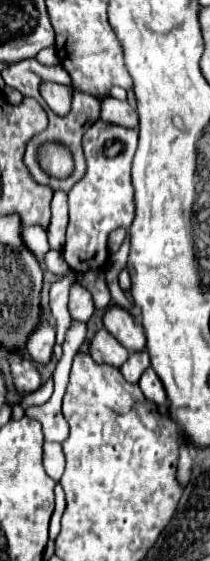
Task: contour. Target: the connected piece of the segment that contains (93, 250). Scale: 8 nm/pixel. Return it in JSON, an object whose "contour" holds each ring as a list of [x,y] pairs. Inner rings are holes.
{"contour":[[[95,122],[83,136],[83,152],[87,162],[85,176],[69,190],[69,226],[67,242],[61,250],[69,268],[77,274],[107,266],[107,238],[117,228],[129,228],[135,216],[131,162],[137,148],[139,132],[135,128],[111,126]]]}

